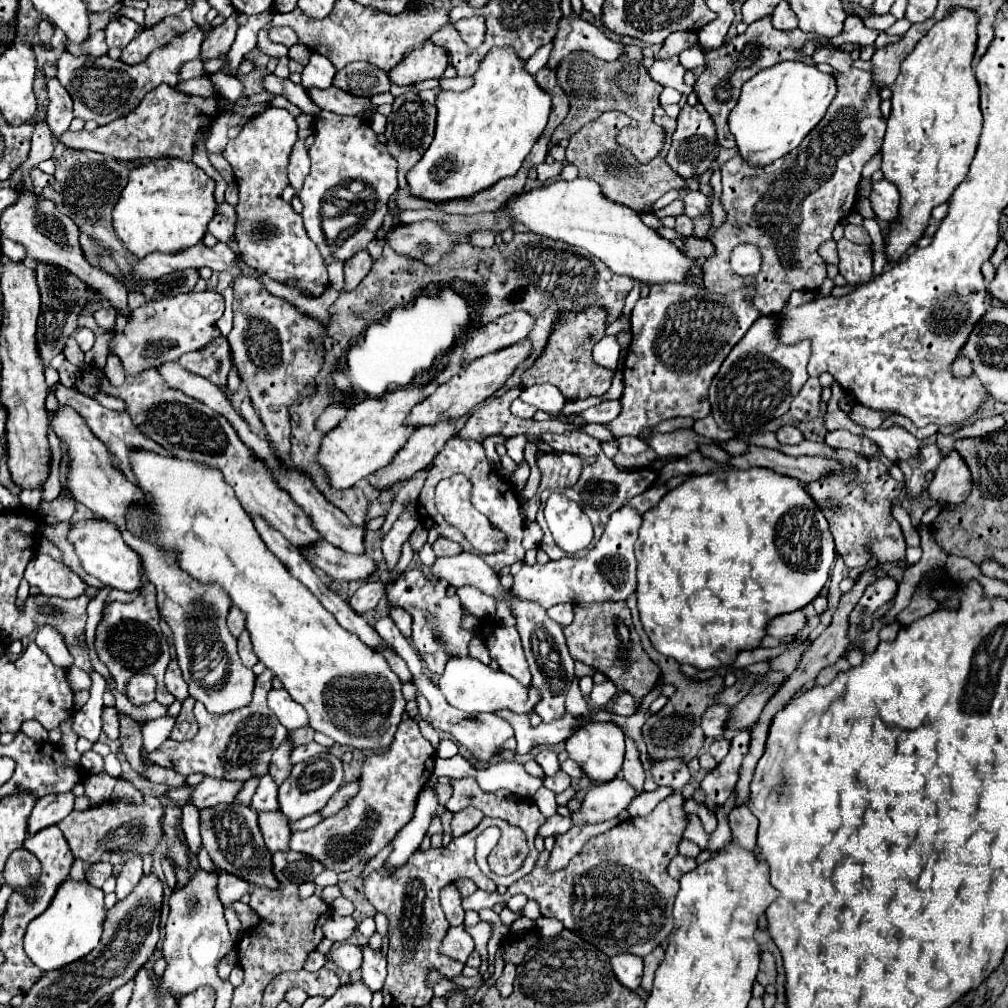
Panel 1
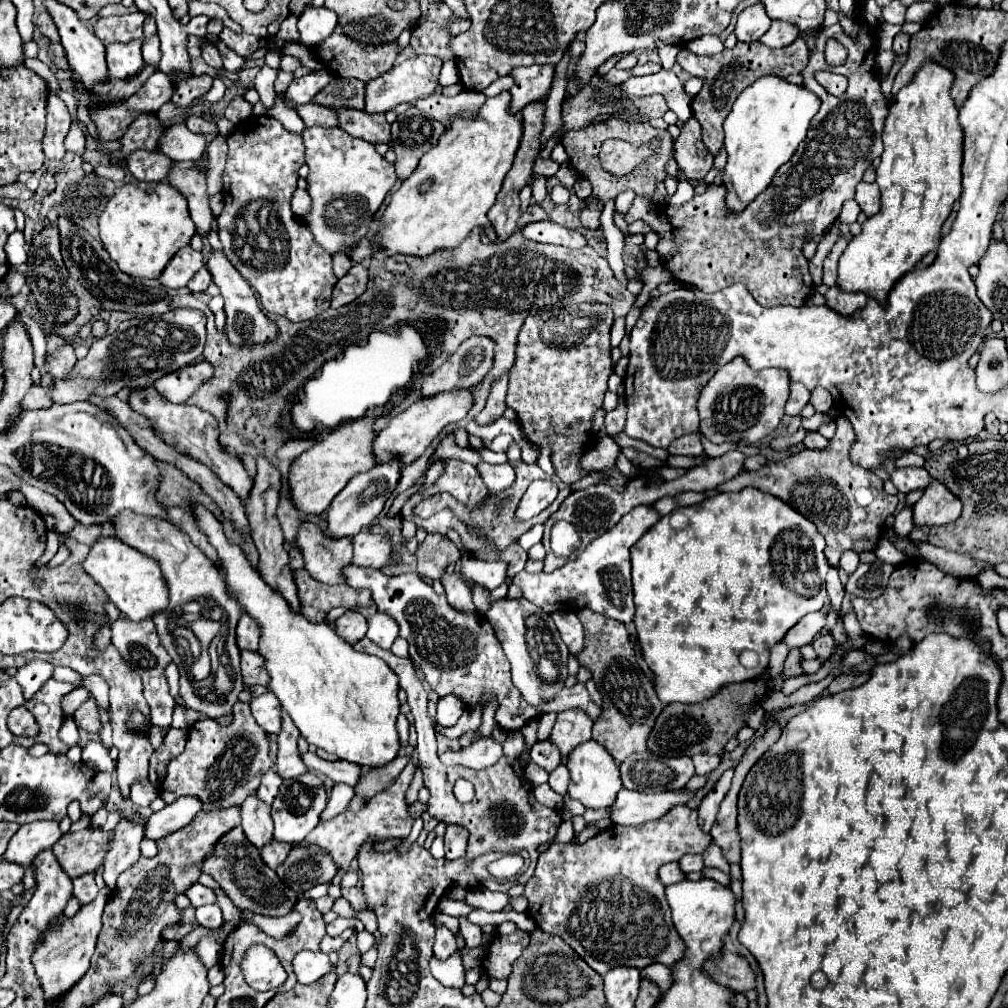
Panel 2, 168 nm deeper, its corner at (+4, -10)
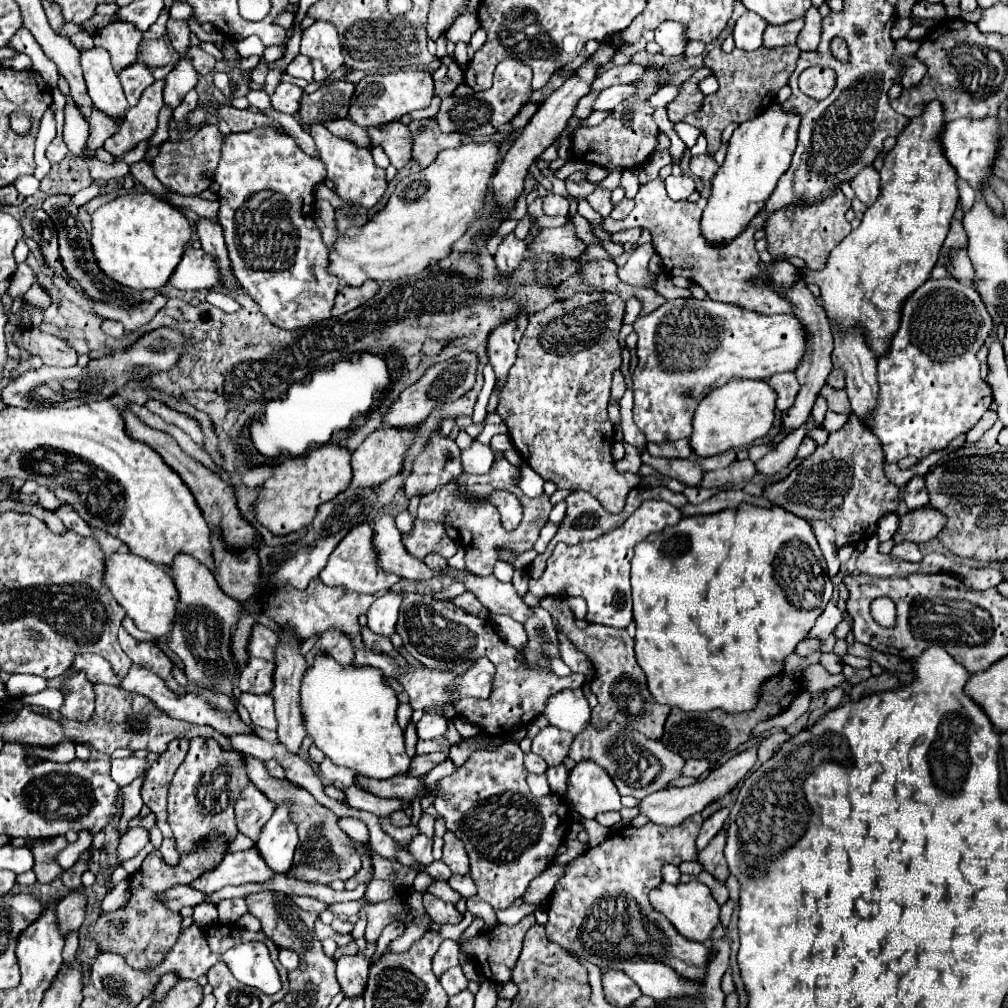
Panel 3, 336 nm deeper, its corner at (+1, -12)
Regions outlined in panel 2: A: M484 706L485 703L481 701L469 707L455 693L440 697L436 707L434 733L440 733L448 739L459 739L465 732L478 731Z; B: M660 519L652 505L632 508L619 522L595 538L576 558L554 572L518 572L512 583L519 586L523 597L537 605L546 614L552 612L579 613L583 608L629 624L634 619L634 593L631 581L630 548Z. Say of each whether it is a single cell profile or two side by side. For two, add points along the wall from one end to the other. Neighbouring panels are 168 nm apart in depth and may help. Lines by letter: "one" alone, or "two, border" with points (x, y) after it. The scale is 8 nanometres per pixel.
A: two, border (470, 707), (452, 725), (444, 726), (436, 723)
B: one

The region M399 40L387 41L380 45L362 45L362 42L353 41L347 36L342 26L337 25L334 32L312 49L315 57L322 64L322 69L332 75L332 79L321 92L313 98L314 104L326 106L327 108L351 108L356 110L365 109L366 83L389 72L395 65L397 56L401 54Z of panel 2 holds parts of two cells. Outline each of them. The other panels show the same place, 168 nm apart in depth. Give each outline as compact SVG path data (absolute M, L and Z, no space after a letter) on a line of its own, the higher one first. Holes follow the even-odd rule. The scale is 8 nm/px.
M340 25L334 28L334 32L324 42L312 49L315 57L322 64L322 69L327 70L332 77L355 78L366 83L379 78L385 72L389 72L396 64L395 60L397 60L397 56L401 54L401 51L397 39L380 45L362 45L362 42L353 41L353 38L347 36Z
M332 77L313 98L314 104L327 108L365 109L366 82L355 78Z

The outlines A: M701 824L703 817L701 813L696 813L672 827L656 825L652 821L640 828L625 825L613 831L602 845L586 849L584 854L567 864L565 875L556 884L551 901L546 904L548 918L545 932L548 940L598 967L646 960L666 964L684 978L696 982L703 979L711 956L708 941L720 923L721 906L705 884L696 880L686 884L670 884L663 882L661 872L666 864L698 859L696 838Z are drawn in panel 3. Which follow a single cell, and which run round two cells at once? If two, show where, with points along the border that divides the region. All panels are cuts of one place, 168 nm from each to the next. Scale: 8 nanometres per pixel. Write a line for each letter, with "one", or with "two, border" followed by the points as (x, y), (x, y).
A: two, border (662, 881), (648, 894), (647, 898), (650, 904), (681, 935), (694, 941), (707, 943)

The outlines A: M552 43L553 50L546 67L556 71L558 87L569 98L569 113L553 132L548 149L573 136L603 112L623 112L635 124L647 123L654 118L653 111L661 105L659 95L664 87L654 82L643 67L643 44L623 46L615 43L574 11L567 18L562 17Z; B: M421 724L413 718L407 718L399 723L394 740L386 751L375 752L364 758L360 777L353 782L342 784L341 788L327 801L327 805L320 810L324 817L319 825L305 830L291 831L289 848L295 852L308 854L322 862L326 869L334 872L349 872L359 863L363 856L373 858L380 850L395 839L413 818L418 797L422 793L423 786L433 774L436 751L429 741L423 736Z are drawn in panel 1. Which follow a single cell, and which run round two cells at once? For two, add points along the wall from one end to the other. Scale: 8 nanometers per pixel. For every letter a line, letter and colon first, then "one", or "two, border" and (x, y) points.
A: two, border (624, 46), (625, 53), (609, 61), (581, 50), (573, 51), (560, 62), (556, 71)
B: two, border (358, 779), (355, 795), (338, 811), (324, 818)

